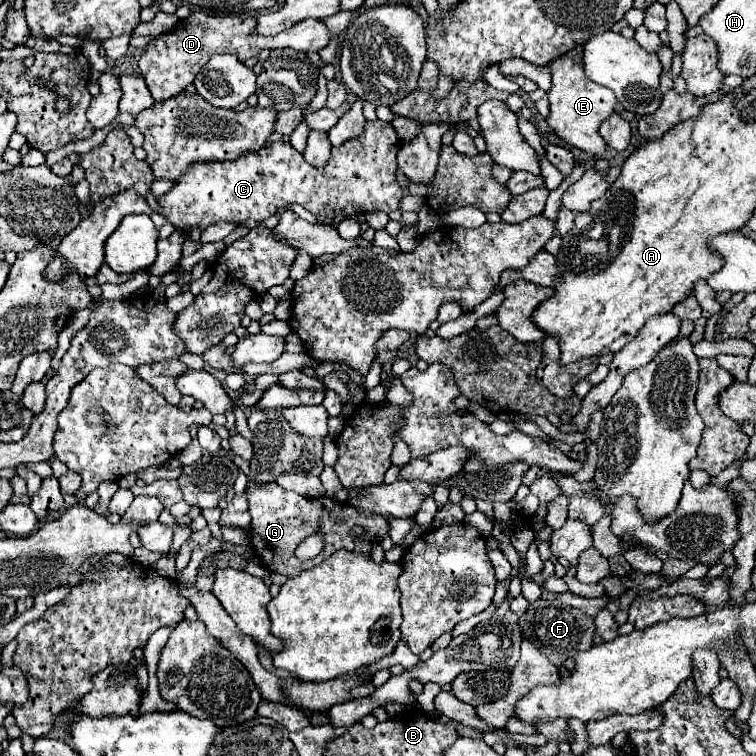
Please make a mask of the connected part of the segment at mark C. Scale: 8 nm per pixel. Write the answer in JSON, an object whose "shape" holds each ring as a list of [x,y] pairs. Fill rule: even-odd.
{"shape":[[[376,120],[366,122],[360,138],[346,140],[332,148],[332,158],[324,168],[306,164],[302,154],[288,142],[266,144],[256,152],[242,154],[234,162],[196,162],[166,194],[162,194],[158,212],[186,232],[194,226],[206,230],[220,220],[234,224],[246,220],[262,222],[290,204],[300,204],[312,214],[326,216],[334,216],[334,210],[338,208],[344,208],[348,216],[376,210],[390,214],[392,210],[398,210],[398,202],[404,194],[396,182],[398,148],[400,140],[392,124]]]}

